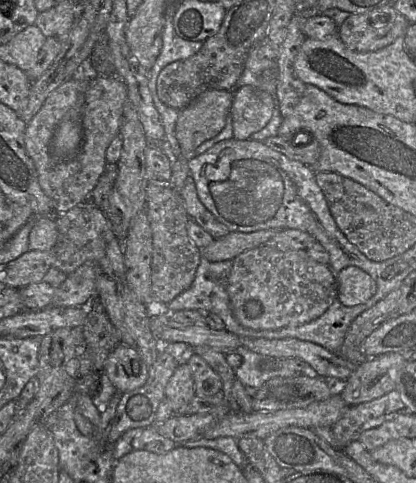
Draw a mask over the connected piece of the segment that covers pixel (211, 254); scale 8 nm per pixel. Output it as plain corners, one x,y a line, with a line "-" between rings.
262,230
252,233
231,232
227,236
214,240
200,250
201,257
210,262
232,261
239,254
265,245
279,230

